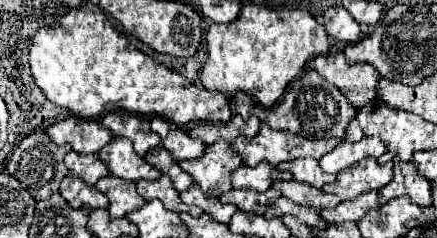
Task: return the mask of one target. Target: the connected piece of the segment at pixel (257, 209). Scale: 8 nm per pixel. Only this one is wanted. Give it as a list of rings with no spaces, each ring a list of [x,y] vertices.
[[[232,189],[224,195],[220,195],[220,203],[232,203],[240,211],[250,211],[250,213],[262,215],[266,211],[266,207],[272,205],[278,197],[280,197],[280,193],[274,189],[268,189],[264,193],[256,193],[256,191],[248,191],[248,189]]]

